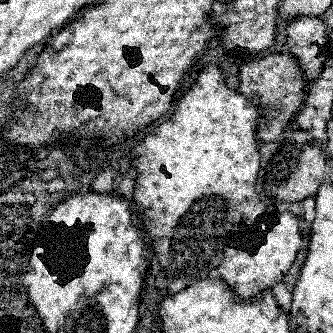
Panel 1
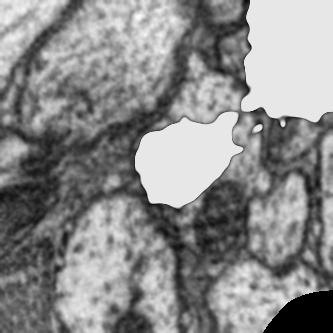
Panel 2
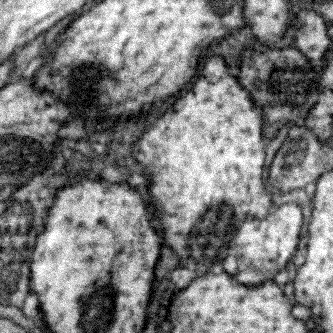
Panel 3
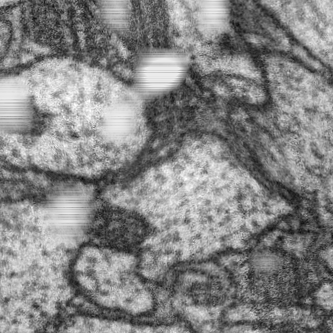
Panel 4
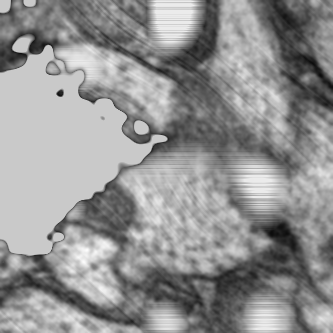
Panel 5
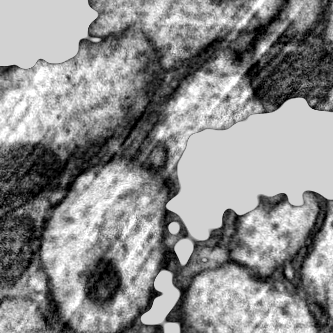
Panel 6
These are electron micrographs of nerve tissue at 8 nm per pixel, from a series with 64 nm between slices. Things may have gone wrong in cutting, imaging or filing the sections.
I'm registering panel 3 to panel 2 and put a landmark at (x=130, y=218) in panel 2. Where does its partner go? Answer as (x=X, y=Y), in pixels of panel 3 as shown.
(x=120, y=213)

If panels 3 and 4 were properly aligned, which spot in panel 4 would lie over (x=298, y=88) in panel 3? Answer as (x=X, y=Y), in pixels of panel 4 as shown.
(x=272, y=282)

